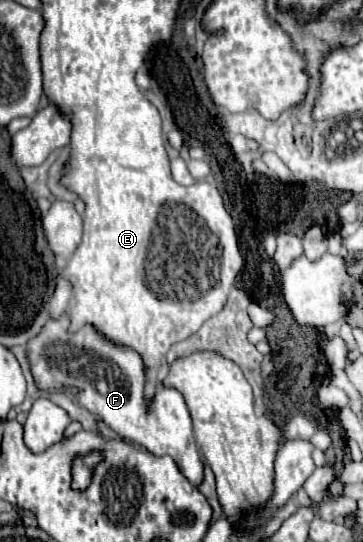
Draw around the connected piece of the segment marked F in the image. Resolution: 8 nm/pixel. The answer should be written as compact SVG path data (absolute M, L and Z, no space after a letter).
M65 310L59 318L47 320L37 338L33 338L29 346L25 346L25 352L39 390L71 394L71 388L75 388L77 392L71 396L81 408L101 418L121 438L145 446L155 456L169 454L183 476L193 486L199 486L199 482L203 480L203 464L195 446L187 404L181 392L163 386L163 382L157 384L157 390L147 404L147 374L141 354L129 350L129 346L117 346L117 342L101 338L101 334L93 330L93 326L83 326L81 330L69 334L69 310Z

